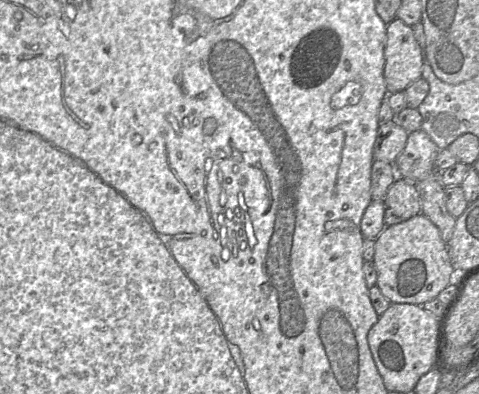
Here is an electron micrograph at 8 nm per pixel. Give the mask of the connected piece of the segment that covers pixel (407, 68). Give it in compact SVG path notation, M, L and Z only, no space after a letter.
M397 17L386 26L384 57L388 93L404 91L422 77L421 48L412 27Z

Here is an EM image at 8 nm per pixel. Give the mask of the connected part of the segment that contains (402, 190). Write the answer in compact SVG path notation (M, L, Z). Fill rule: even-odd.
M400 176L389 187L383 201L385 226L401 223L421 213L416 183Z

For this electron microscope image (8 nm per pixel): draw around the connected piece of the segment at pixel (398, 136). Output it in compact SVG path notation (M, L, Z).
M394 120L379 125L373 157L394 164L403 151L409 133Z

